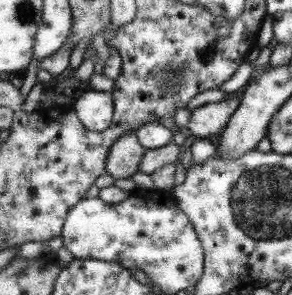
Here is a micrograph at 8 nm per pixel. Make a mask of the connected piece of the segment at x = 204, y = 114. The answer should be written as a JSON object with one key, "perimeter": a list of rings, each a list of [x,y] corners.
{"perimeter":[[[224,99],[221,102],[205,103],[191,111],[187,129],[199,139],[207,139],[221,132],[236,111],[238,99]]]}

